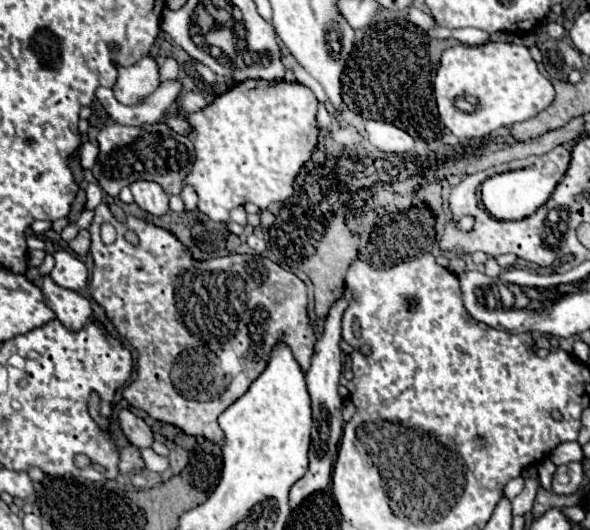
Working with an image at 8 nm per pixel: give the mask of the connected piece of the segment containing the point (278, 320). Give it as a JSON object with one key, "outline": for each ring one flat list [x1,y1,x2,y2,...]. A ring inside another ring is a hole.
{"outline":[[105,202,95,208,95,218,89,230,91,256,95,262,89,292,97,300,97,304,105,308,107,316,115,322,121,336,129,338,129,342,139,352,137,380,123,390,123,396,131,406,147,410,155,420,175,424,191,436,205,436,215,444,223,444,225,434,217,422,219,414,225,412,237,398,241,398,249,390,249,386,261,376,271,360,275,344,285,342,291,348,299,368,303,372,309,370,313,356,313,326,307,318,307,288,295,274,283,270,263,256,229,254,225,258,199,262,191,256,191,250,169,230,159,228,137,216,127,216,125,222,119,222,113,218],[103,222,111,222,117,230,117,240,113,244,103,244,99,236,99,228],[127,230,133,230,139,236,139,246,131,246,125,240],[181,354,185,354,185,396,179,394,171,380,171,370]]}

